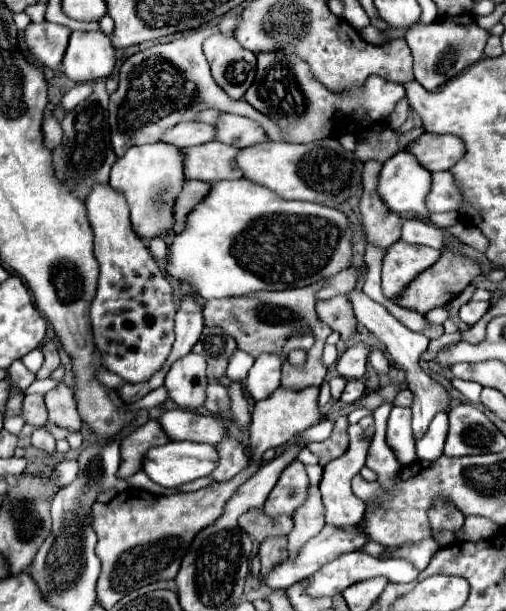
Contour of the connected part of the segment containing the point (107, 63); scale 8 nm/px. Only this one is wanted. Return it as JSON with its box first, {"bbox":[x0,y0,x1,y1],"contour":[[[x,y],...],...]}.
{"bbox":[62,31,114,83],"contour":[[[74,31],[62,59],[64,73],[76,83],[106,79],[114,69],[114,47],[100,31]]]}

